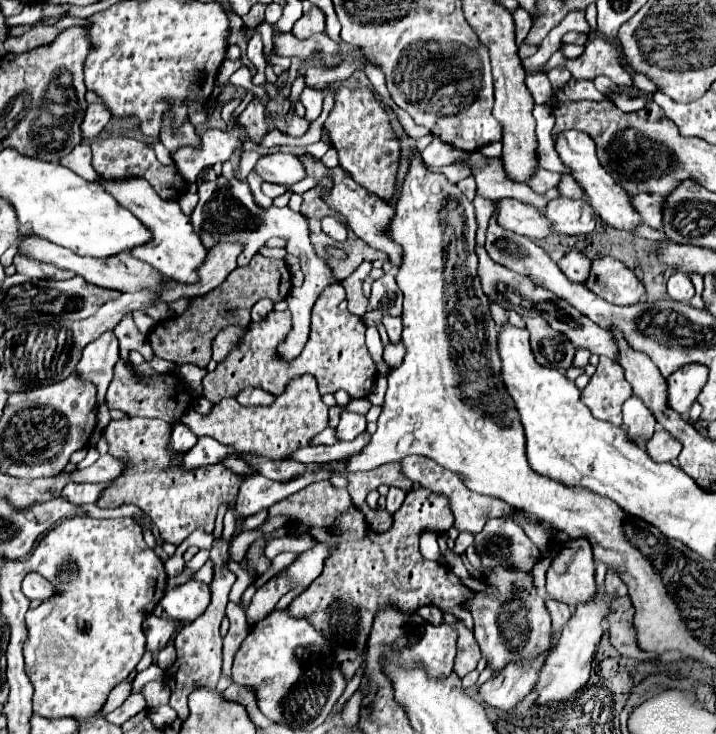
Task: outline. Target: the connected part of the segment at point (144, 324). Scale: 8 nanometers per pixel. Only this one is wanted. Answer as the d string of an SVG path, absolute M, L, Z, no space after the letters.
M135 312L133 319L139 331L144 335L148 335L156 325L151 317L141 314L141 312Z

